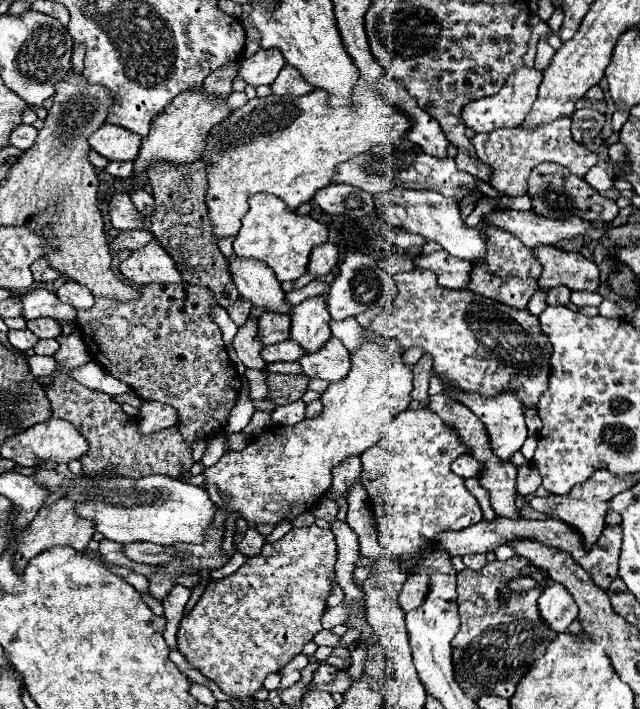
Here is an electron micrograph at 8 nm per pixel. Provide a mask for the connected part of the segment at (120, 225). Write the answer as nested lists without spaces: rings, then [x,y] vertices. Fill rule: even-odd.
[[[118,193],[110,201],[110,219],[114,229],[146,229],[146,219],[136,211],[128,193]]]

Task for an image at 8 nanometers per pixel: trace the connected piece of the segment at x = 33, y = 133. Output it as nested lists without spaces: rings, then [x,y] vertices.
[[[18,125],[14,131],[12,131],[12,137],[10,137],[10,145],[18,147],[18,149],[30,149],[38,139],[38,129],[32,127],[32,125]]]

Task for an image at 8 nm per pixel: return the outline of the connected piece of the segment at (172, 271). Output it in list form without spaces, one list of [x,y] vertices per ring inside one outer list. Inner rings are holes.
[[[156,239],[146,243],[140,251],[134,251],[120,263],[120,271],[136,285],[148,283],[184,283],[174,267],[170,255],[158,245]]]

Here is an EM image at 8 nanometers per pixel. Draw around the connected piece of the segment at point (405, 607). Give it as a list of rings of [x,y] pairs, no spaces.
[[[408,575],[404,587],[400,589],[398,601],[404,613],[416,609],[420,605],[420,601],[424,599],[424,593],[428,589],[428,577],[416,577],[416,575]]]

